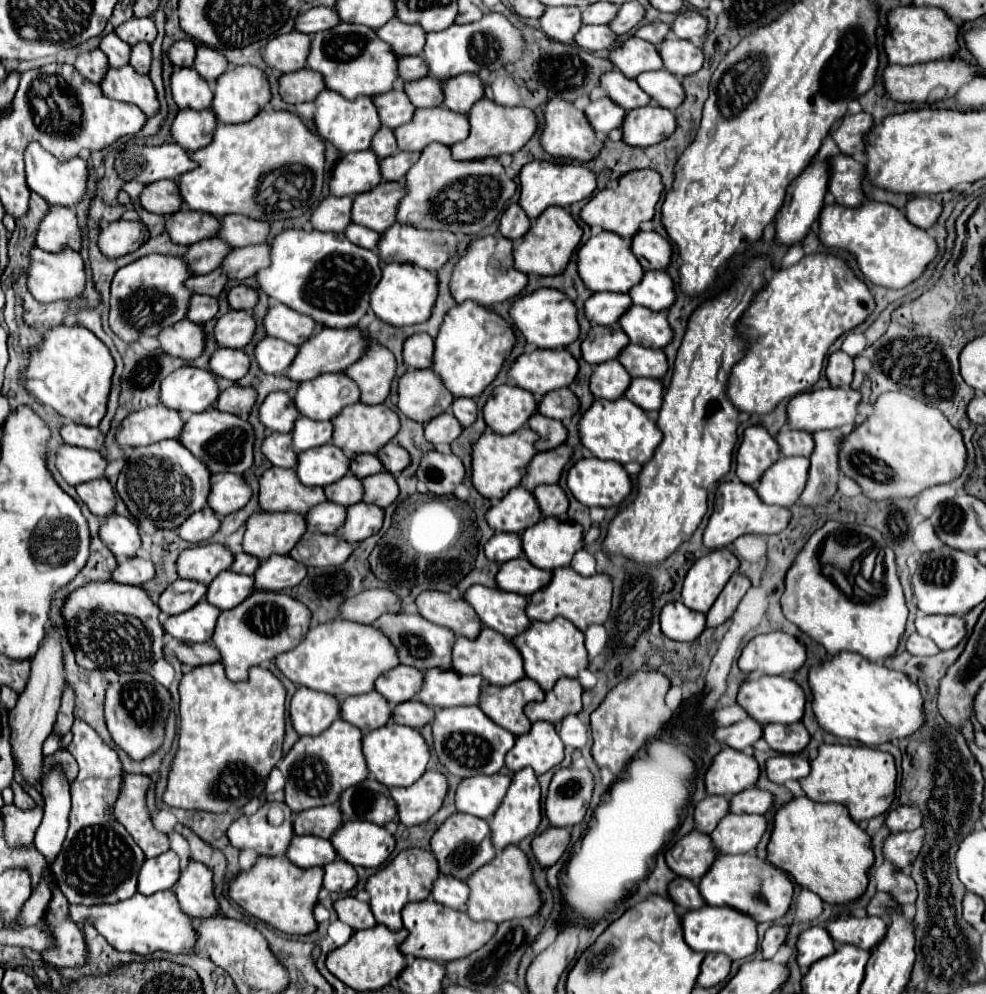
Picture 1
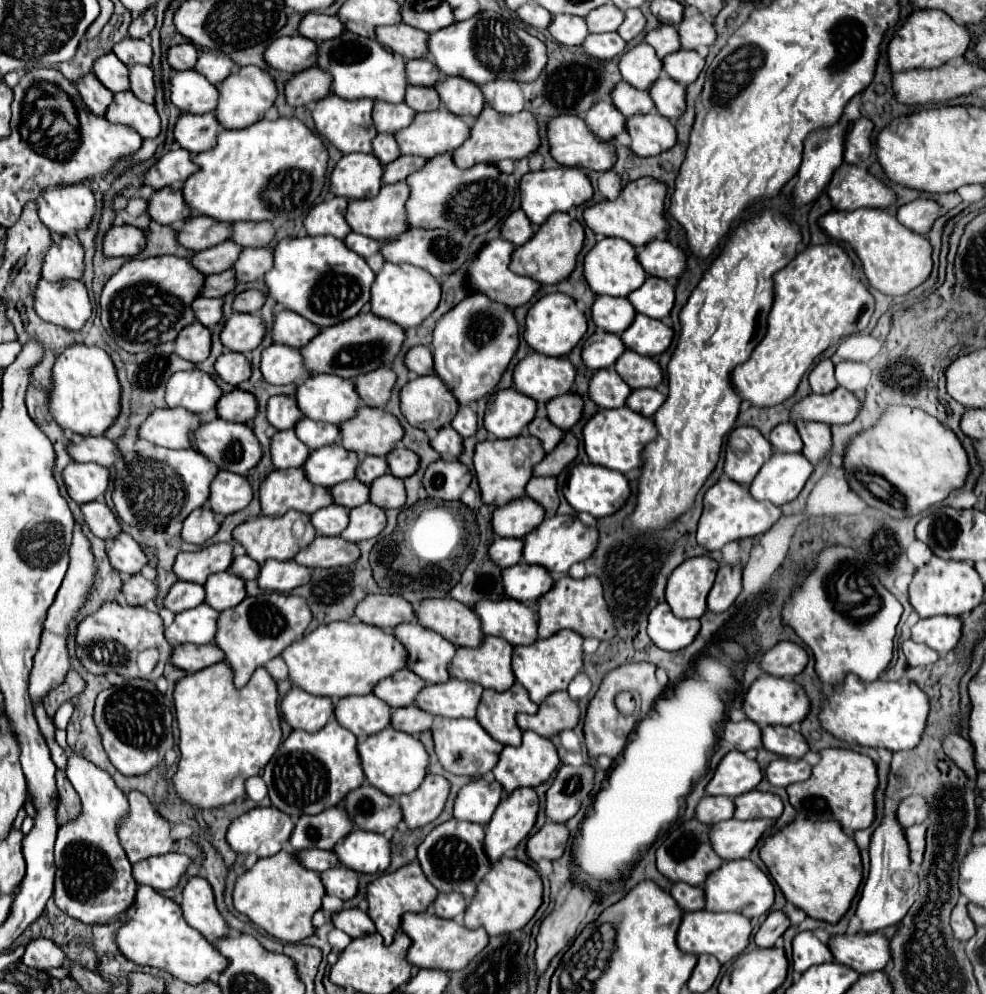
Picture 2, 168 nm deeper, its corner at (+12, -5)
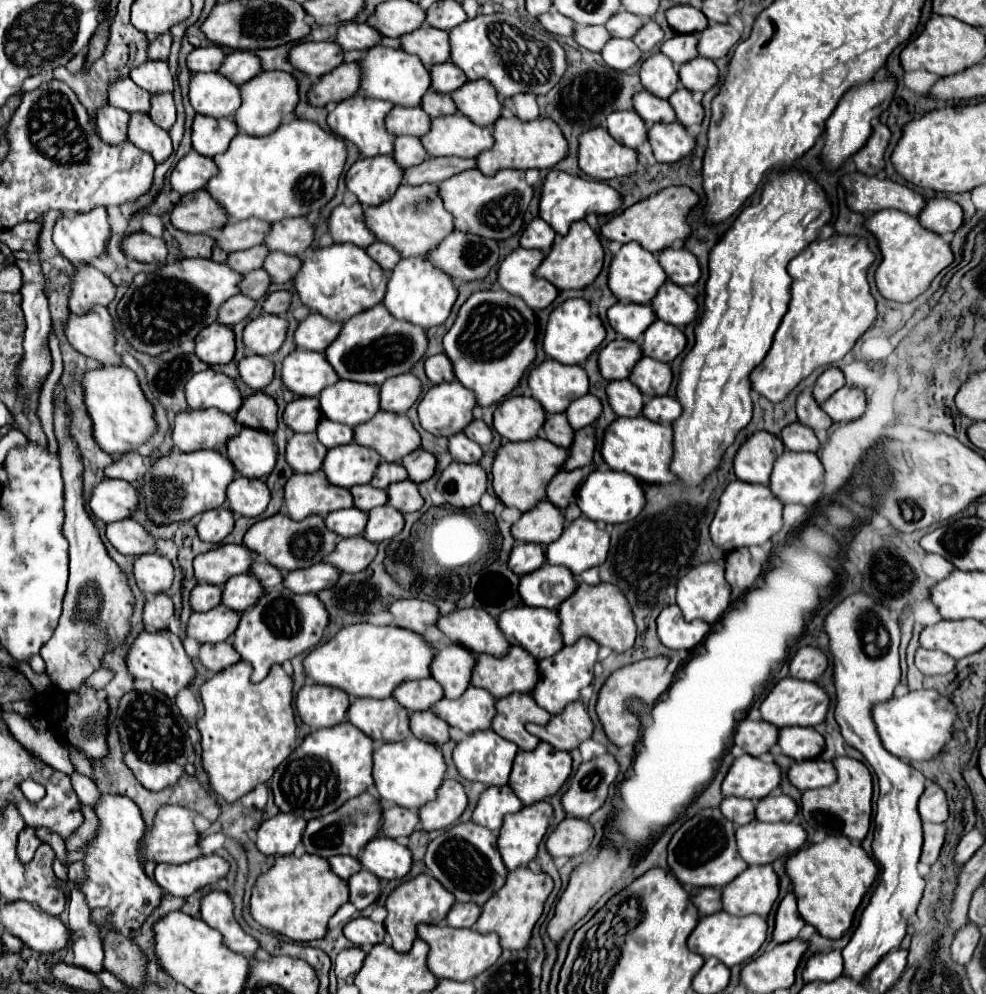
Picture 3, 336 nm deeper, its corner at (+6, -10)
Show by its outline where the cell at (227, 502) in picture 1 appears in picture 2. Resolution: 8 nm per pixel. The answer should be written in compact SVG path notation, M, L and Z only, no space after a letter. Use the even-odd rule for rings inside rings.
M220 471L212 481L208 503L218 515L232 515L236 511L242 511L252 501L252 497L254 493L246 477L234 475L230 471Z

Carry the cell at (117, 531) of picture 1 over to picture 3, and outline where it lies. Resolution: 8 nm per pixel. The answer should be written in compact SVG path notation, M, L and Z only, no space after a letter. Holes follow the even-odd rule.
M142 554L134 560L134 578L144 594L166 592L174 578L174 568L160 554Z

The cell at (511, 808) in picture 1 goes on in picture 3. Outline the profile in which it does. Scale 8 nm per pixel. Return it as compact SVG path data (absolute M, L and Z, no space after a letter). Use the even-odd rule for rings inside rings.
M546 800L534 802L514 814L504 816L504 824L498 834L498 850L508 870L526 866L530 860L534 860L550 816L552 806Z

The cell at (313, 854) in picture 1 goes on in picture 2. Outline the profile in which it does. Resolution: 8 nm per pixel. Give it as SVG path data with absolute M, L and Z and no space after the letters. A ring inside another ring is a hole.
M306 849L306 851L300 851L298 853L300 861L304 867L308 869L314 869L318 873L326 871L326 869L332 869L332 867L338 867L338 857L334 855L334 851L322 851L322 849Z

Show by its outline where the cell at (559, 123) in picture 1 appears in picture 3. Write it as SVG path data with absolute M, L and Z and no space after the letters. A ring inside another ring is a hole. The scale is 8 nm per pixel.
M592 128L578 138L578 166L596 180L632 176L636 172L638 154L612 140L606 128Z

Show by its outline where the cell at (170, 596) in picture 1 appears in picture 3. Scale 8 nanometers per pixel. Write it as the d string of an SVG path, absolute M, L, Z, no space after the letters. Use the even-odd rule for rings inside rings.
M196 584L190 592L190 608L192 612L206 612L220 604L220 588L212 584Z

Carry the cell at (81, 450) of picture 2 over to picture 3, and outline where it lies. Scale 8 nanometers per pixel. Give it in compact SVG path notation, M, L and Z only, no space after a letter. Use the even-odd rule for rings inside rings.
M126 452L120 454L118 458L112 460L110 466L106 466L104 474L108 478L120 478L120 480L128 480L128 482L136 482L140 480L140 476L146 472L146 464L144 458L138 452Z

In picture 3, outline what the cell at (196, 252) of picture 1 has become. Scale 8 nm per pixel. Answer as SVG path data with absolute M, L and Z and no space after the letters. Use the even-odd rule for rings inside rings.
M254 246L254 248L248 248L248 250L240 250L240 252L232 252L228 254L226 258L226 266L230 266L234 272L238 274L248 274L256 268L262 268L262 262L264 262L264 256L268 254L266 248L260 246Z

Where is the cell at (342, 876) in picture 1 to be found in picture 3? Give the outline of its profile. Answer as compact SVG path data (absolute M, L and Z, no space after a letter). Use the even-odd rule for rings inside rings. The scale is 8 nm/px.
M368 870L356 872L354 876L348 878L346 884L348 884L348 890L350 890L350 902L358 910L364 910L372 902L376 902L376 898L380 896L378 878L372 876L372 872L368 872Z

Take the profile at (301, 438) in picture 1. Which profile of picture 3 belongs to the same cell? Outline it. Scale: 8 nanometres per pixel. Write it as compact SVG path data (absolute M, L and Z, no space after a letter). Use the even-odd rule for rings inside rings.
M322 418L320 424L318 424L318 428L316 428L316 434L318 434L318 440L326 448L336 448L336 446L352 442L354 430L352 428L344 428L344 424L336 424L332 420L324 420Z

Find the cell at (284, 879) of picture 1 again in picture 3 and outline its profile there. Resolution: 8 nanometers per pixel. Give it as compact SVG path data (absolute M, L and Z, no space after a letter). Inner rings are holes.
M290 854L278 856L274 866L258 876L250 896L250 914L260 926L272 932L294 942L310 942L324 938L328 920L346 902L348 886L328 868L328 860L312 854L302 854L300 858Z

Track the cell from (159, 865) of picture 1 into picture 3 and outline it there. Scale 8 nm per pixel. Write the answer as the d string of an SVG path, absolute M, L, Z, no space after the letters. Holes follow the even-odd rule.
M216 854L200 856L186 864L158 864L154 870L156 882L172 896L190 896L202 886L208 886L228 872L228 862Z

